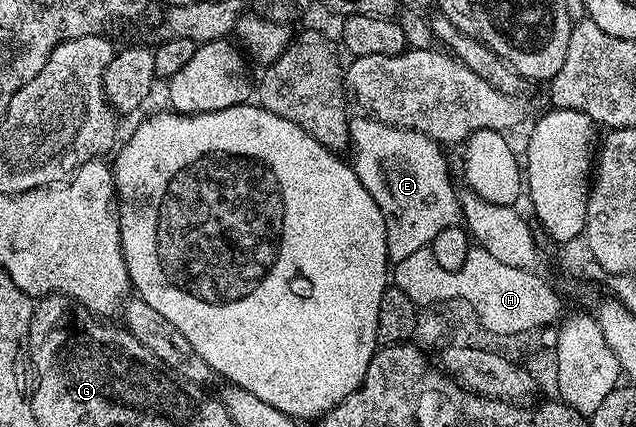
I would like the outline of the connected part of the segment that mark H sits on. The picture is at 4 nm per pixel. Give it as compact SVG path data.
M477 245L471 246L459 271L440 269L429 247L411 253L404 257L404 261L393 264L392 283L408 293L413 303L422 309L430 309L434 303L440 303L447 296L462 295L462 298L474 303L483 323L494 331L517 331L518 328L523 328L532 333L536 327L546 327L557 317L560 303L556 293L547 291L537 281L537 274L533 270L504 265L504 261L492 257L492 253Z

